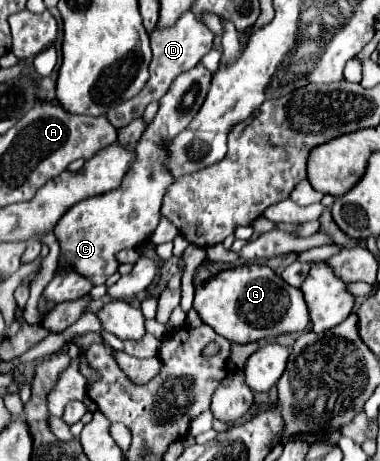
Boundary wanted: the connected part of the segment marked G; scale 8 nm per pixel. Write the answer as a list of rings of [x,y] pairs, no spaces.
[[[243,264],[221,270],[209,280],[197,284],[195,302],[203,324],[211,326],[217,334],[233,344],[247,344],[261,338],[271,338],[287,332],[299,332],[309,322],[309,312],[299,288],[287,286],[269,266]]]

